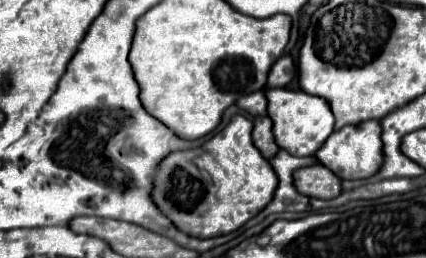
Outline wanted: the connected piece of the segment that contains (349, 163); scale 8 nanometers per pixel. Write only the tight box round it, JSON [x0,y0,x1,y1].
[315,120,381,179]

